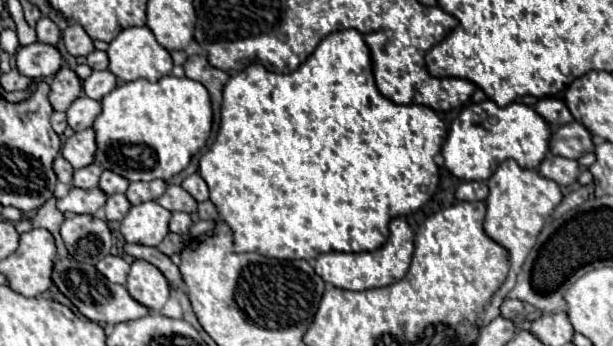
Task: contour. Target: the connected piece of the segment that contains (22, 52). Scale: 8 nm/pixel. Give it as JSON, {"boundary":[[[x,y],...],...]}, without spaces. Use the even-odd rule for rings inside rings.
{"boundary":[[[34,42],[30,46],[22,46],[16,52],[16,68],[32,80],[42,80],[60,70],[62,54],[56,46]]]}

